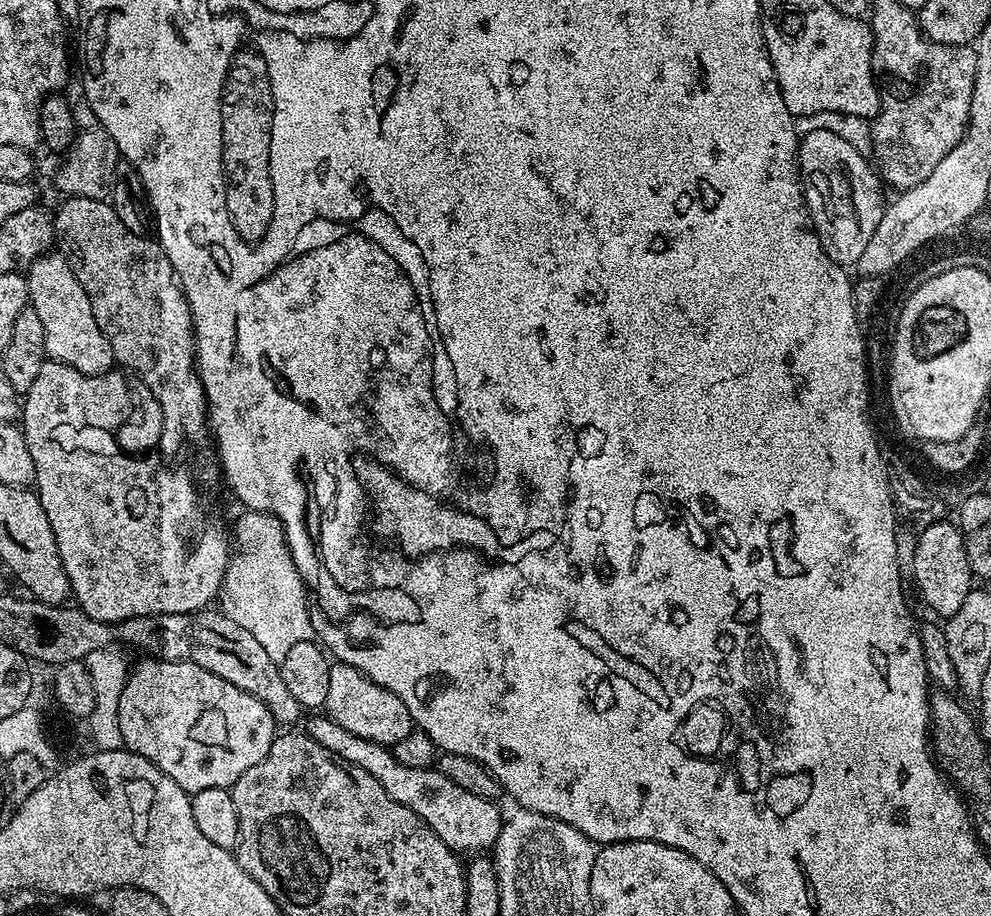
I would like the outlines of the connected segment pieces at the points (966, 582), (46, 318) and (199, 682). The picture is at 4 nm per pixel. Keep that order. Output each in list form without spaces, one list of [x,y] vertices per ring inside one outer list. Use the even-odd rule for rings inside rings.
[[[928,522],[916,540],[916,549],[912,552],[912,576],[916,579],[916,588],[920,596],[937,612],[941,618],[953,616],[966,602],[966,594],[973,591],[974,577],[970,562],[966,558],[965,533],[955,523]]]
[[[56,250],[49,251],[30,265],[26,275],[30,307],[38,310],[38,319],[46,329],[45,357],[74,366],[74,370],[87,376],[113,371],[108,336],[102,334],[92,313],[90,298],[86,298],[86,290],[82,290],[82,282],[78,282],[67,256]]]
[[[141,660],[144,661],[137,668],[135,665],[129,671],[126,690],[122,690],[122,699],[118,702],[118,726],[122,729],[127,751],[149,760],[189,794],[211,788],[231,789],[250,766],[258,766],[258,762],[266,758],[273,738],[278,735],[278,725],[258,698],[246,690],[238,690],[238,686],[226,682],[226,678],[218,678],[218,674],[210,674],[210,670],[190,662]]]

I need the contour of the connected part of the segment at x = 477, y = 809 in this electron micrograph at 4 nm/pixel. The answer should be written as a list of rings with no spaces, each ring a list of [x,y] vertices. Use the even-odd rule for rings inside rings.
[[[316,714],[306,727],[306,735],[314,738],[318,746],[326,746],[338,758],[346,758],[346,762],[354,762],[354,766],[362,766],[374,778],[378,778],[378,786],[394,798],[394,802],[405,804],[418,818],[430,826],[446,842],[446,846],[457,854],[484,854],[495,845],[500,834],[502,815],[496,809],[497,801],[478,794],[468,793],[448,777],[444,777],[435,767],[418,768],[414,764],[398,762],[391,747],[370,742],[366,738],[358,738],[358,734],[350,734],[350,730],[342,730],[327,714]]]

